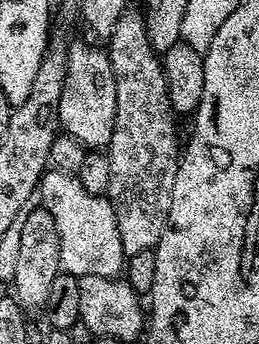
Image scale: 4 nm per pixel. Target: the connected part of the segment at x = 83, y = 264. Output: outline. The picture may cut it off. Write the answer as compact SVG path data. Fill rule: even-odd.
M49 168L40 178L38 201L54 219L54 227L58 227L63 272L78 278L86 275L120 277L125 272L126 254L122 247L122 235L118 235L118 219L107 196L99 197L86 191L75 173Z

